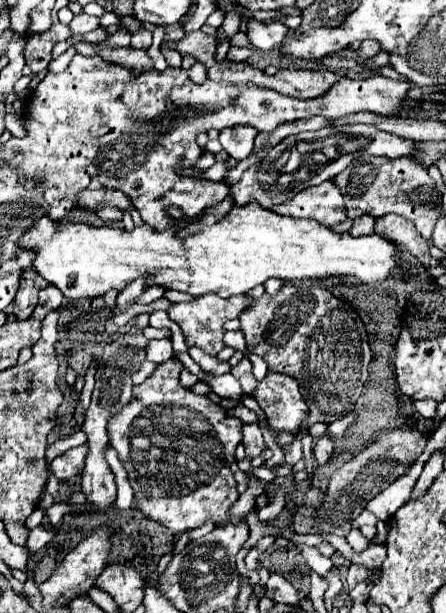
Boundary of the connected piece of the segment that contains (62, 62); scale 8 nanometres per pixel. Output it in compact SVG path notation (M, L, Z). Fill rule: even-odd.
M70 47L66 53L62 53L60 57L56 57L56 59L52 59L50 61L50 65L48 65L48 71L50 73L60 73L60 71L64 71L66 67L68 67L68 63L70 63L70 59L76 55L76 49L74 47Z

